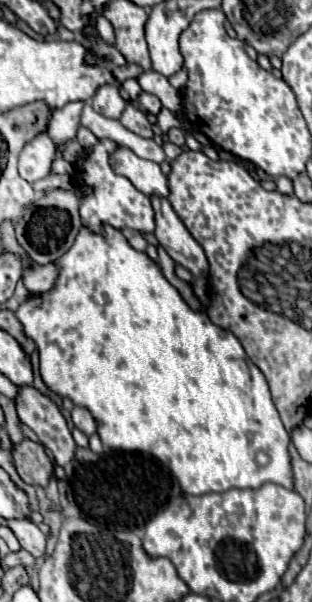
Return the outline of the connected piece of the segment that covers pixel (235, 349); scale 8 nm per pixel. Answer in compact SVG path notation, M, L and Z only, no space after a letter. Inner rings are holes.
M82 227L72 249L64 257L60 257L56 261L56 265L60 267L60 277L56 281L56 287L42 295L30 295L30 299L18 307L16 319L22 323L26 335L38 345L40 373L42 373L44 383L58 395L70 397L74 401L74 405L82 405L92 413L104 447L118 451L140 451L140 453L148 453L148 455L160 459L172 471L172 475L178 479L180 489L186 495L206 495L210 491L224 493L228 489L258 489L264 483L276 483L286 489L294 489L294 469L292 469L292 459L288 453L290 435L280 421L278 409L274 407L266 377L248 359L240 341L232 333L210 323L210 317L204 311L190 309L188 303L180 297L180 293L164 279L158 265L154 261L150 261L146 253L136 253L128 245L126 237L112 227L106 227L104 235L94 235L90 229ZM258 451L268 453L268 457L270 457L268 465L260 467L256 463Z

